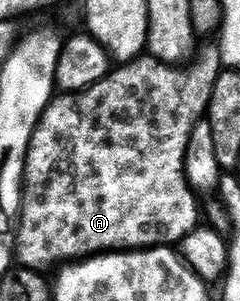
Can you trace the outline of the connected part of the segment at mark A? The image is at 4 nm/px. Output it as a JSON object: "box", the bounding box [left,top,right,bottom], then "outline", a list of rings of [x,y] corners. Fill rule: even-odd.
{"box":[16,44,224,271],"outline":[[[217,44],[206,45],[203,49],[201,46],[195,52],[192,60],[185,67],[167,65],[165,61],[158,61],[152,56],[143,55],[107,73],[105,79],[97,81],[91,89],[84,89],[80,93],[62,93],[55,96],[44,110],[39,125],[35,127],[30,150],[27,152],[24,196],[21,198],[20,212],[22,230],[18,233],[18,249],[16,245],[17,264],[28,269],[42,271],[45,270],[45,265],[55,264],[54,266],[57,266],[59,263],[72,263],[77,259],[115,251],[174,247],[183,242],[191,232],[198,229],[200,225],[198,201],[194,198],[195,190],[191,186],[190,178],[186,176],[186,152],[192,131],[198,122],[207,116],[210,101],[214,98],[216,79],[220,79],[222,72],[224,72],[224,66],[221,48]]]}

